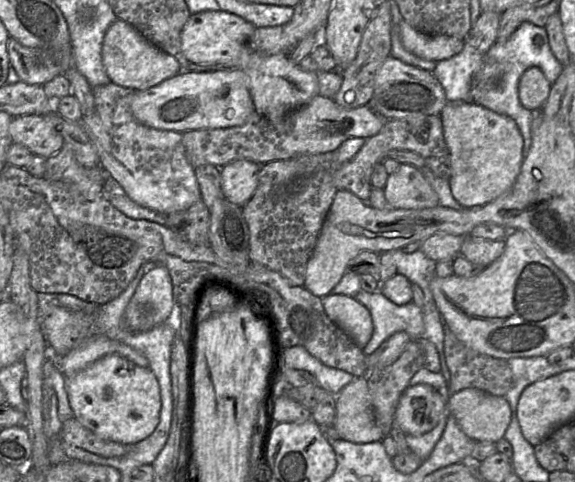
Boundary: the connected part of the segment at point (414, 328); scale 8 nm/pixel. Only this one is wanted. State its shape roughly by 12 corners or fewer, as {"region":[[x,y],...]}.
{"region":[[380,290],[354,298],[369,310],[375,352],[396,332],[423,336],[422,309],[396,305]]}

